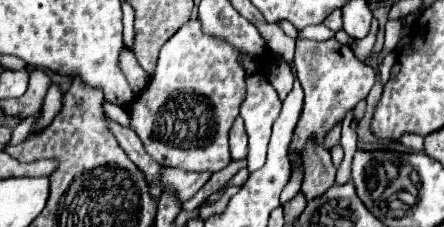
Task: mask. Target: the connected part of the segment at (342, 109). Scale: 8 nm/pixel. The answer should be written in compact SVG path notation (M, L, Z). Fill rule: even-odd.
M282 20L278 25L284 32L296 41L294 54L294 64L296 65L296 76L304 88L304 110L300 116L300 122L294 130L290 148L288 148L288 158L292 162L292 172L298 168L304 168L302 152L308 140L314 140L316 144L322 144L326 134L336 126L342 124L346 118L346 112L352 110L360 100L364 100L374 86L374 70L356 60L354 52L350 46L342 46L336 38L326 40L326 42L310 42L298 38L298 31L294 26ZM294 154L298 156L294 162Z

